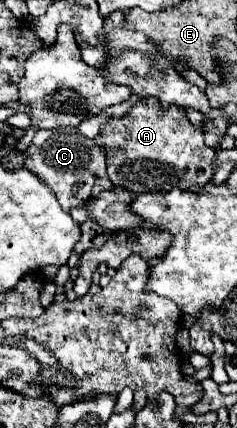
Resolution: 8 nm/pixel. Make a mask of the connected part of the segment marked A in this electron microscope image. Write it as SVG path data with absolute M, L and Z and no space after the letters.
M154 97L140 99L130 113L108 119L100 131L106 149L108 179L132 193L156 193L172 187L198 191L214 175L216 149L204 143L204 127L194 127L182 109L164 109Z

